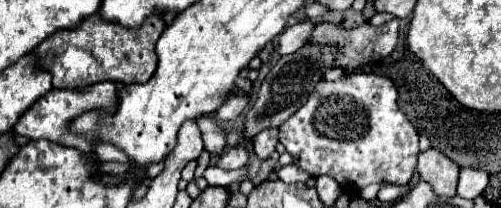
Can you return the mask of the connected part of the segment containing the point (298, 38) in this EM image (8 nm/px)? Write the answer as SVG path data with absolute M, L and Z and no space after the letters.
M300 21L300 23L284 29L284 33L278 39L278 47L276 47L278 55L288 55L288 53L298 51L304 45L304 41L308 39L312 29L314 29L312 21Z

